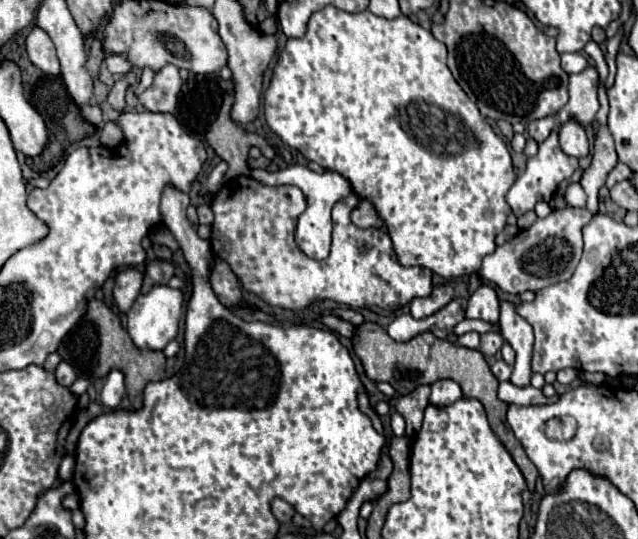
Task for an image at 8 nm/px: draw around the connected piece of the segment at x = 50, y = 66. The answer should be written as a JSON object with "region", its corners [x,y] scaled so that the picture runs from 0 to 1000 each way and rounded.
{"region":[[[52,50],[39,80],[42,80],[42,98],[52,121],[58,121],[64,132],[77,139],[94,139],[96,124],[86,98],[86,83],[80,80],[80,69],[64,50]]]}

